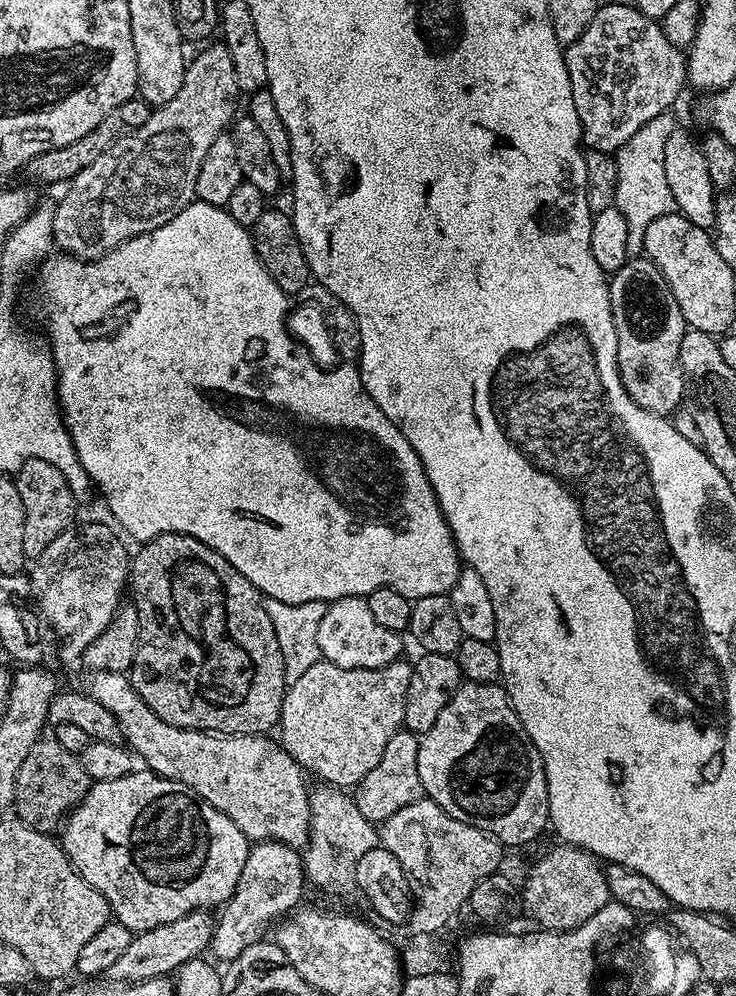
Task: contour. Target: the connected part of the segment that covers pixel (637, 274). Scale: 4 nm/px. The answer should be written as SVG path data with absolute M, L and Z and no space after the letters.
M630 258L616 272L611 273L608 286L612 317L618 338L618 374L626 394L642 410L650 410L655 416L671 417L681 407L686 396L684 371L680 363L680 347L686 331L682 310L674 302L674 294L658 270L656 263L647 258Z

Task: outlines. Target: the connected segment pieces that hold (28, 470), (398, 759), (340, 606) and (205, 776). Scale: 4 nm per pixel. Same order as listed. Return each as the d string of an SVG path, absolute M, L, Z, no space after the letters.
M30 458L14 473L18 486L18 495L22 498L22 506L26 510L26 522L22 533L22 550L25 557L35 558L58 538L58 534L69 531L73 527L72 519L76 516L78 501L70 490L66 478L50 462L42 462L42 458Z
M401 730L386 742L386 751L378 766L362 778L362 782L354 789L354 799L361 812L368 821L374 825L381 825L404 806L410 806L415 800L424 796L424 787L418 778L418 750L420 749L420 736L415 732Z
M347 596L341 600L333 600L328 604L326 614L322 618L322 626L318 626L318 646L323 659L334 666L343 668L381 668L401 659L404 648L401 633L386 630L370 614L367 599L358 596Z
M96 672L93 677L86 686L87 696L94 698L94 702L102 702L116 716L123 743L148 763L147 771L190 786L210 806L226 814L249 841L276 840L297 850L307 849L310 787L304 781L306 773L275 739L264 734L225 736L170 726L142 702L125 673Z

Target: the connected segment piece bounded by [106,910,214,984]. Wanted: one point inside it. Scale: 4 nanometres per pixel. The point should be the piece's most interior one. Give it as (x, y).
(160, 952)

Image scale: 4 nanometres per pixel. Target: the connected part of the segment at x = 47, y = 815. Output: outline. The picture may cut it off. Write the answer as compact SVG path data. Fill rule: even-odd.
M41 738L30 750L30 754L26 754L22 770L18 770L15 819L26 822L26 826L39 832L55 833L63 825L68 813L80 805L82 798L86 798L93 783L86 774L79 756L70 754L70 750L58 746L54 738Z

